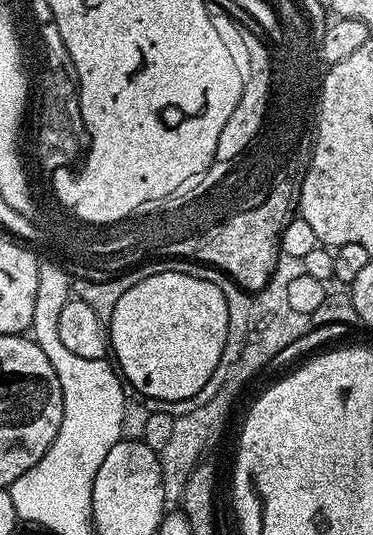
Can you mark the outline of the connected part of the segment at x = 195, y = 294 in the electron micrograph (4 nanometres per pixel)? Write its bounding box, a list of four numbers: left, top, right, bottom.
[106,270,228,398]

